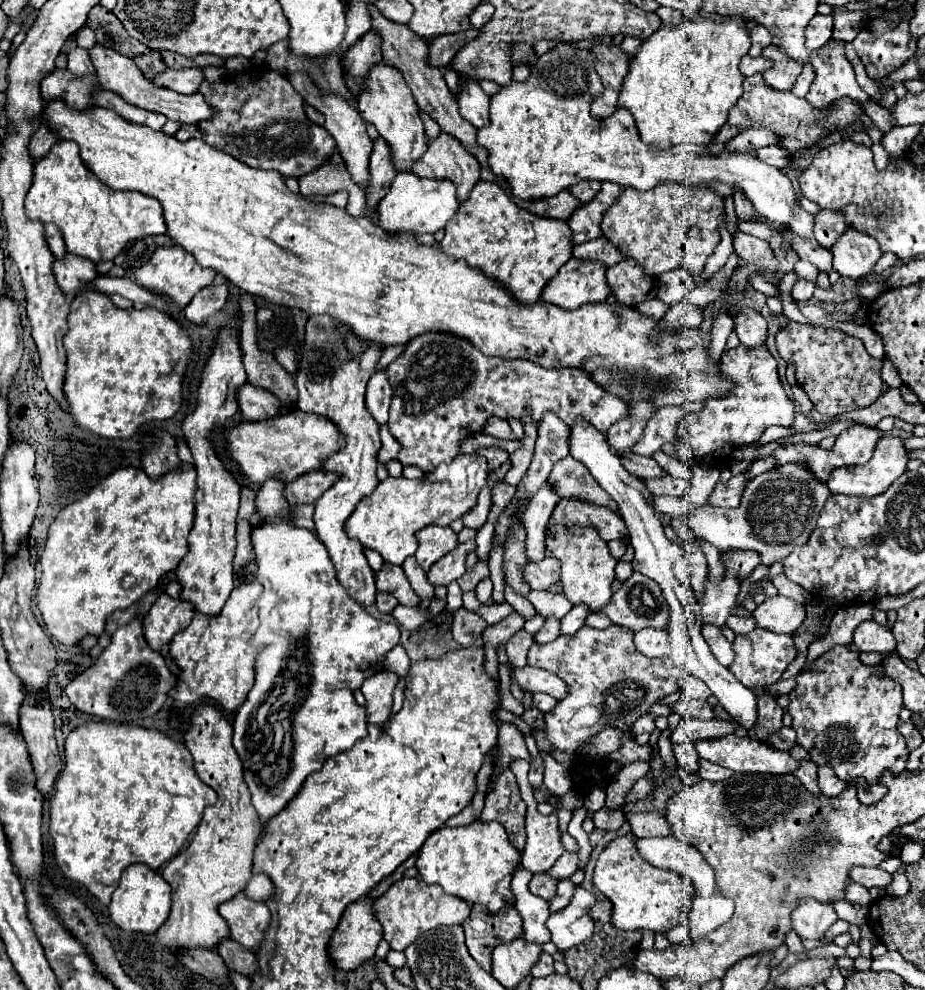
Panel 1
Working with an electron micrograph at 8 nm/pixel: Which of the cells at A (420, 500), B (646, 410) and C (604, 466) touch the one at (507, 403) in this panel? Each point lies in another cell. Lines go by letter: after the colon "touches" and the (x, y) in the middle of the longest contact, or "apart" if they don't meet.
A: touches (444, 462)
B: touches (618, 421)
C: touches (589, 423)

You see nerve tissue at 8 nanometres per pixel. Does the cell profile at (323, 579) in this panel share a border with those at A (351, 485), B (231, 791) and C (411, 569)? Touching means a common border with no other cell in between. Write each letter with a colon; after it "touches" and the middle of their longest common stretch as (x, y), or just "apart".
A: touches (335, 572)
B: touches (243, 777)
C: apart

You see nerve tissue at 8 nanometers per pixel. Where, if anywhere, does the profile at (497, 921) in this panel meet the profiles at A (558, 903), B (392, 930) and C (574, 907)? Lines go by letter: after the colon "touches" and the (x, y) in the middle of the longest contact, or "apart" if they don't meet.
A: apart
B: touches (467, 916)
C: apart

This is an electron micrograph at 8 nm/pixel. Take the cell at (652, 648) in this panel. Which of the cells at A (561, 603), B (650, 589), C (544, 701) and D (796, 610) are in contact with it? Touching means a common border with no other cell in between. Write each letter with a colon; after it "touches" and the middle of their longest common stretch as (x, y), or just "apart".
A: apart
B: touches (648, 627)
C: apart
D: apart

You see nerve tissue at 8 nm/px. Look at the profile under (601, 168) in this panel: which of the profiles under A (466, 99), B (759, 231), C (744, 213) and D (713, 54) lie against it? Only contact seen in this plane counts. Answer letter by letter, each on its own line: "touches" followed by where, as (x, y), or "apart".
A: touches (488, 115)
B: touches (768, 223)
C: touches (748, 199)
D: touches (655, 145)

